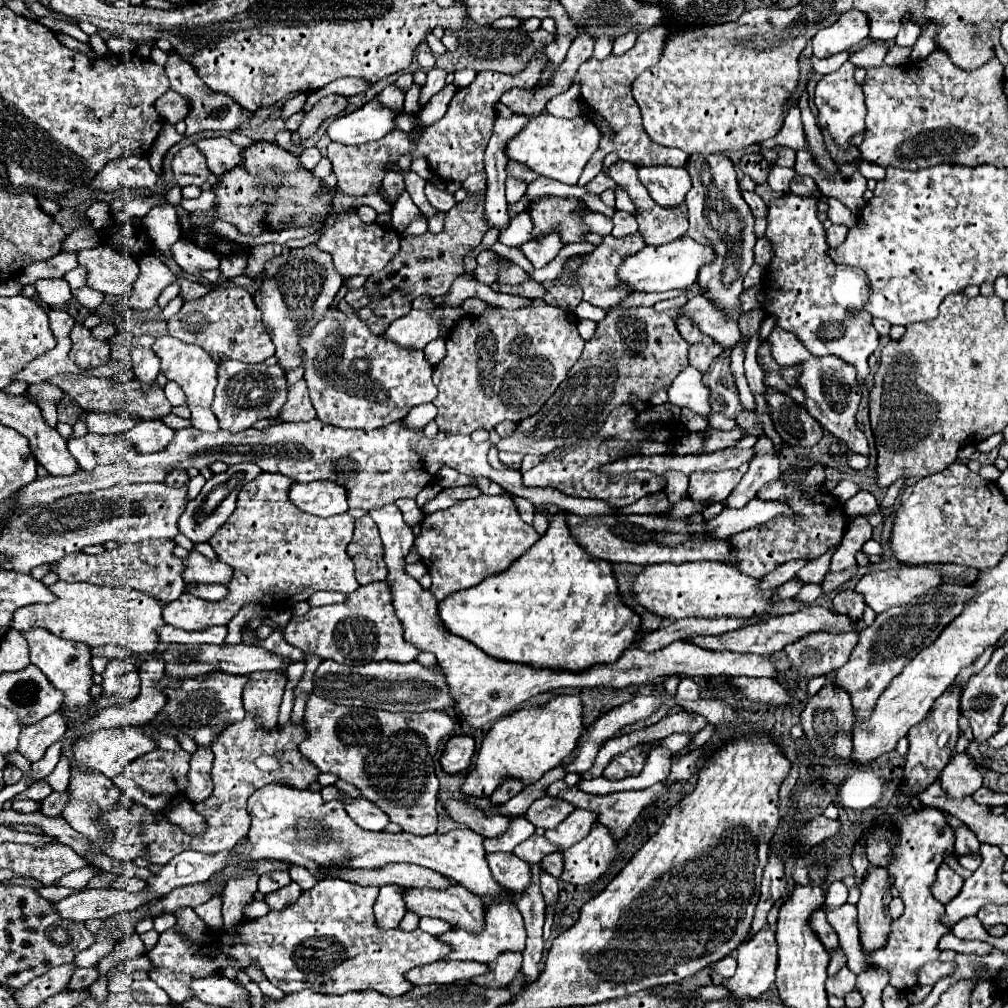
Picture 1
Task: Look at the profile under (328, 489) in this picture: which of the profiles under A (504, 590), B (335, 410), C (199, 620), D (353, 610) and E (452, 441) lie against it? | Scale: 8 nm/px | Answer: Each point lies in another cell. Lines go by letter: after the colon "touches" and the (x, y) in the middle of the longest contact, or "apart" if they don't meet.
A: apart
B: apart
C: touches (306, 511)
D: apart
E: touches (330, 482)

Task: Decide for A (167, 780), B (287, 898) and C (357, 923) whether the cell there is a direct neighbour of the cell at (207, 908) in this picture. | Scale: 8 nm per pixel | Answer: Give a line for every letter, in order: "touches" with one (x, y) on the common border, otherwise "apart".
A: apart
B: apart
C: touches (215, 927)

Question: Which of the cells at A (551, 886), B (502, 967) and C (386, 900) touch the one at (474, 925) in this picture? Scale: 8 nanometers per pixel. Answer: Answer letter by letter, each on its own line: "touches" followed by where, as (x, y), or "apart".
A: apart
B: apart
C: touches (404, 900)

